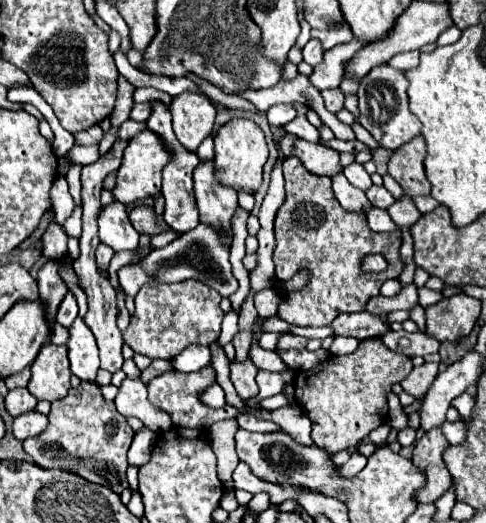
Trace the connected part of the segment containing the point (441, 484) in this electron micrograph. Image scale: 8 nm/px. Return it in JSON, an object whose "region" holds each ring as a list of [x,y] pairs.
{"region":[[[441,426],[431,428],[423,434],[421,440],[415,442],[413,462],[421,466],[427,476],[427,484],[417,492],[417,502],[435,502],[439,496],[447,492],[451,486],[451,474],[443,460],[443,452],[449,448],[449,442],[441,430]]]}

